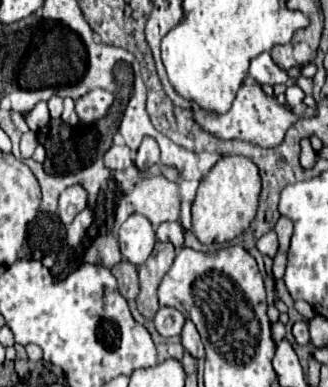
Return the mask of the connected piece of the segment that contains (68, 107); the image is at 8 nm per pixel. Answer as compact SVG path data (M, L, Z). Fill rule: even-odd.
M69 97L65 99L65 109L63 109L61 119L63 119L65 123L69 123L69 125L77 125L77 123L79 123L77 113L75 113L75 101L73 101L73 99L69 99Z

